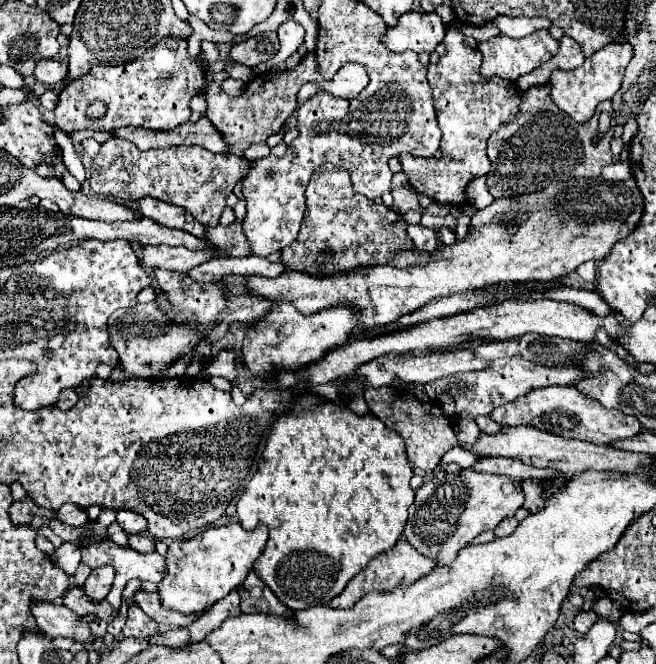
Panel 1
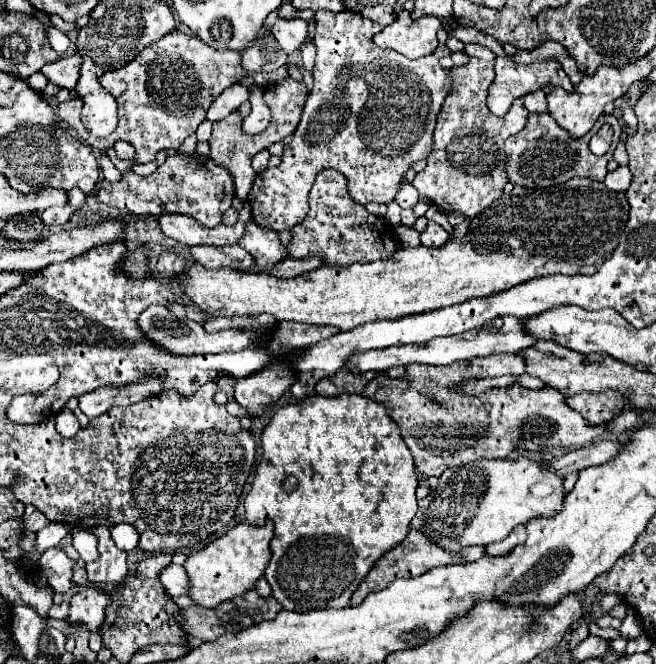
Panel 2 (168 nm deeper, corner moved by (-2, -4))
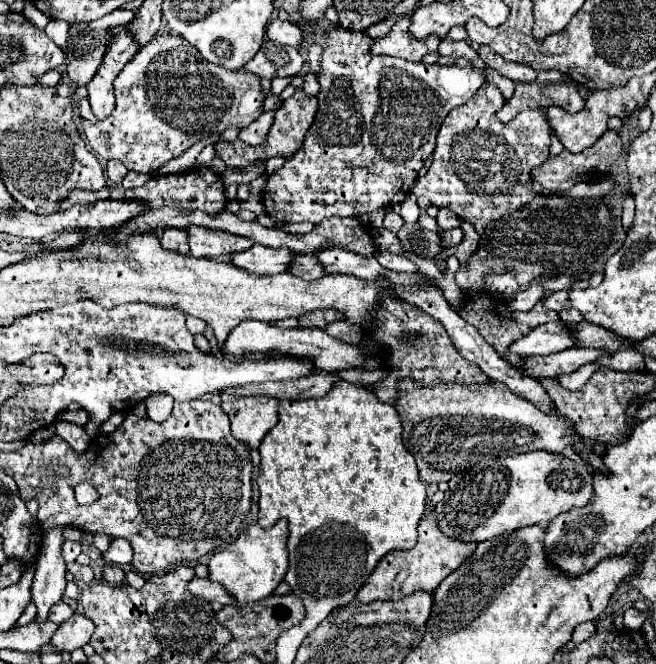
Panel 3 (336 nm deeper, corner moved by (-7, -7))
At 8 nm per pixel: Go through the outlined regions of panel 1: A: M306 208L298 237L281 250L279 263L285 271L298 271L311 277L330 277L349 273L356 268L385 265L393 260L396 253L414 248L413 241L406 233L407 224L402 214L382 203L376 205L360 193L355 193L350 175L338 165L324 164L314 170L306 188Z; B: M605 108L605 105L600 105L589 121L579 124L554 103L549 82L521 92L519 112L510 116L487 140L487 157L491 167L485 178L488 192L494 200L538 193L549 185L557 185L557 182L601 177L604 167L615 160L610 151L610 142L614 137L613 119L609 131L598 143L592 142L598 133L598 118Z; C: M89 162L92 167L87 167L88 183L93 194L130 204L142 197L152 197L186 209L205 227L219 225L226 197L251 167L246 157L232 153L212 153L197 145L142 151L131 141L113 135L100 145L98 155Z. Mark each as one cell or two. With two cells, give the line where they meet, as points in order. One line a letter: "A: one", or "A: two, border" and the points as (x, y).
A: one
B: one
C: one

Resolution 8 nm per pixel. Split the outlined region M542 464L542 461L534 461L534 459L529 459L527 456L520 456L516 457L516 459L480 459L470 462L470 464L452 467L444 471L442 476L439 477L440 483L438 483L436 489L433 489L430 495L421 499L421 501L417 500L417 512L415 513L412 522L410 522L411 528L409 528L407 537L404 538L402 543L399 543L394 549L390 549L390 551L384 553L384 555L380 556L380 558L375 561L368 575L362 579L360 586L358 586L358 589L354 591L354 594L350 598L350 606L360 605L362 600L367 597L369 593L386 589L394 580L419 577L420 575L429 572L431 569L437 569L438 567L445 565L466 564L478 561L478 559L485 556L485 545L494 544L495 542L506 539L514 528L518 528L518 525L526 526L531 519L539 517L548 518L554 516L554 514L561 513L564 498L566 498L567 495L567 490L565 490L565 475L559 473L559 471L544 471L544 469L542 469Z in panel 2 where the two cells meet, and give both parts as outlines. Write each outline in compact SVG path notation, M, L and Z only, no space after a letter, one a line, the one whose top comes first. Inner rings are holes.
M527 456L516 459L480 459L463 466L452 467L440 476L436 489L427 497L417 500L417 512L410 526L426 534L436 545L456 553L467 546L485 546L502 541L518 525L526 526L531 519L552 517L561 513L565 490L565 475L559 471L544 471L542 461L534 461Z
M409 528L409 533L402 543L399 543L394 549L390 549L390 551L384 553L375 561L368 575L362 579L360 586L358 586L358 589L354 591L350 598L350 606L360 605L369 593L386 589L394 580L419 577L431 569L437 569L445 565L472 563L484 556L485 546L470 545L456 553L451 553L440 547L440 545L436 545L426 534Z

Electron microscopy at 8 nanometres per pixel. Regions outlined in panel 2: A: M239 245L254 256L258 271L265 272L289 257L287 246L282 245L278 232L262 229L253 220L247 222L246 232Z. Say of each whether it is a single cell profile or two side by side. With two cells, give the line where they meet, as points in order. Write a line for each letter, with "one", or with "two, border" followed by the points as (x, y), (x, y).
A: one

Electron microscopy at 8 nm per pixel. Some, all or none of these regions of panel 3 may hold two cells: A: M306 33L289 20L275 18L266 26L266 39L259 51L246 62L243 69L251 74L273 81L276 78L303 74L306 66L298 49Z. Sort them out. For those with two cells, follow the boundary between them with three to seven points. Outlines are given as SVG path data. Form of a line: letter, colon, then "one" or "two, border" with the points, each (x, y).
A: two, border (266, 39), (282, 44), (298, 48)

